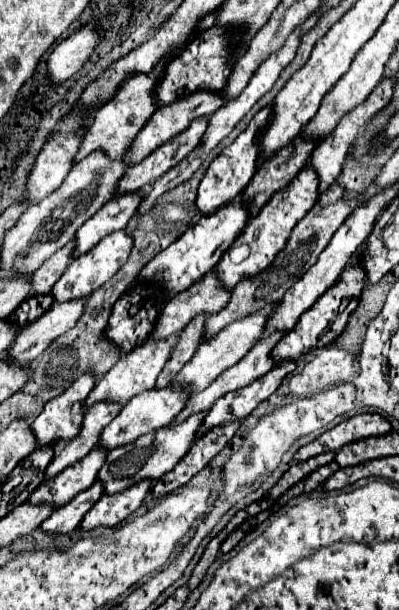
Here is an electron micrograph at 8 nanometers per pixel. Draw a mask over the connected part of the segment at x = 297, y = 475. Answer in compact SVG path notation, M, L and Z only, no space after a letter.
M329 451L329 453L321 453L317 457L311 457L309 461L303 461L303 463L295 463L291 465L283 477L275 483L275 487L269 491L269 497L271 499L277 499L279 495L283 495L289 487L293 487L297 481L301 481L303 477L307 477L309 473L313 473L315 469L319 469L321 465L327 465L329 461L335 459L335 451Z

